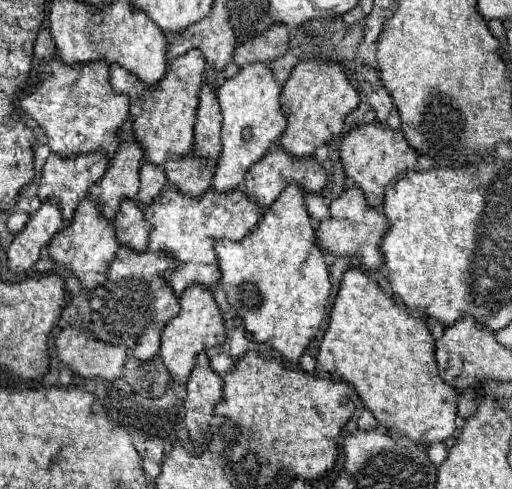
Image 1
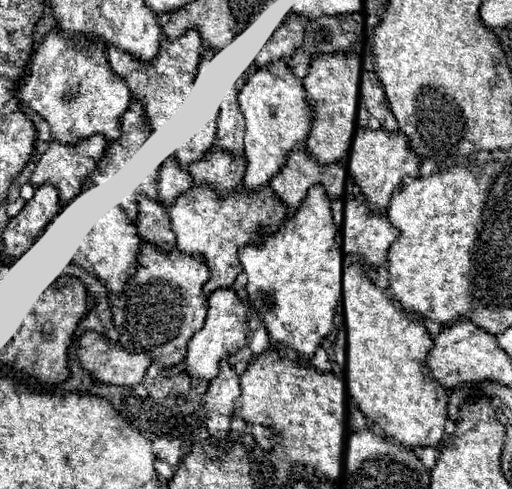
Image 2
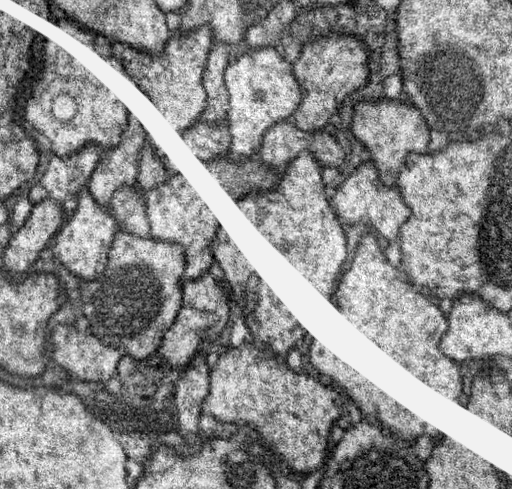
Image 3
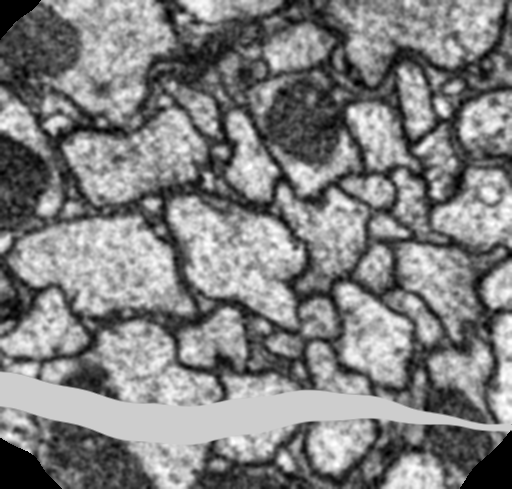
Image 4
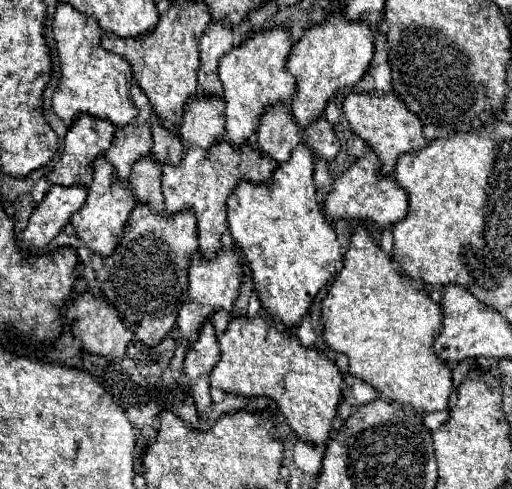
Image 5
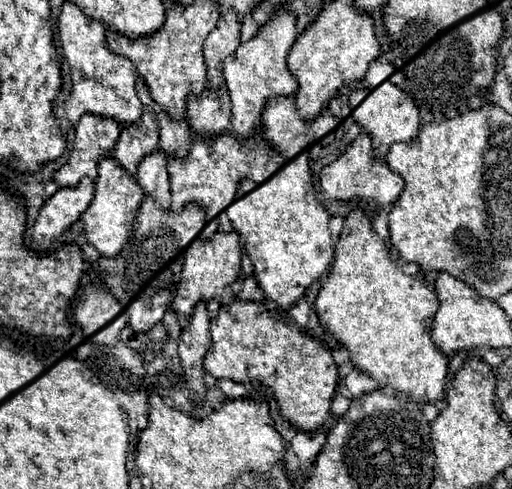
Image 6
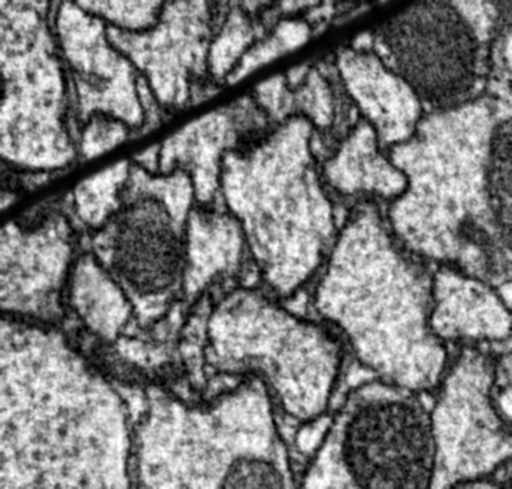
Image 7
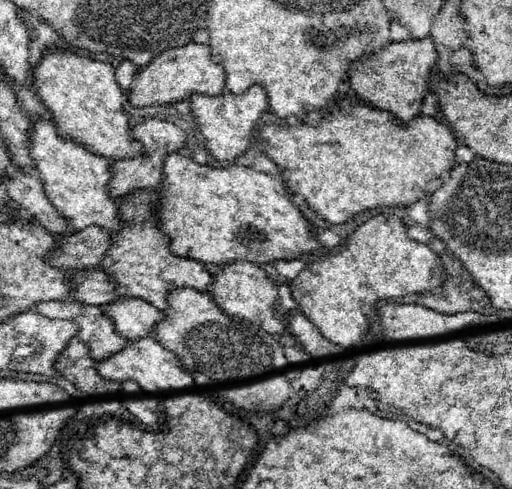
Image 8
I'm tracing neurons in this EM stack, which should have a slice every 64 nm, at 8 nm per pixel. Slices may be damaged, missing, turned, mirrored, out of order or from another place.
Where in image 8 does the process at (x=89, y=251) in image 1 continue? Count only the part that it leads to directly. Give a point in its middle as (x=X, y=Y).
(x=165, y=378)

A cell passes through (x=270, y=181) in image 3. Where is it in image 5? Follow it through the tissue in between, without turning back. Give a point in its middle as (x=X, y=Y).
(x=205, y=179)

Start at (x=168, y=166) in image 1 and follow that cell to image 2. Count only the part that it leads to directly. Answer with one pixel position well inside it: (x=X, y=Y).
(x=224, y=171)

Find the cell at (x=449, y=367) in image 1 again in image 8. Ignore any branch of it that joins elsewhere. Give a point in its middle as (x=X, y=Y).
(x=397, y=79)

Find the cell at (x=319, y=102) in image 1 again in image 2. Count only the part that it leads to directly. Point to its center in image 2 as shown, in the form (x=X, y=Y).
(x=341, y=90)

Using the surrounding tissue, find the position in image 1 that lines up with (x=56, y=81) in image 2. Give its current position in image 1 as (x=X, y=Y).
(x=57, y=89)

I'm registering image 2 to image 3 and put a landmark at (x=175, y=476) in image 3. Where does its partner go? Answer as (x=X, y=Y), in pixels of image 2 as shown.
(x=207, y=470)

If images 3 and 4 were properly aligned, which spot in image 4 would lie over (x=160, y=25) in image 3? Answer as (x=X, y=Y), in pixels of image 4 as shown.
(x=485, y=296)

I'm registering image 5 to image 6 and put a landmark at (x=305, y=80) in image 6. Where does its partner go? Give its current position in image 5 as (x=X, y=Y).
(x=302, y=76)

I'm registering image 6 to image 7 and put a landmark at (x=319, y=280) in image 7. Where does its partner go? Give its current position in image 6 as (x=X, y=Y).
(x=318, y=281)

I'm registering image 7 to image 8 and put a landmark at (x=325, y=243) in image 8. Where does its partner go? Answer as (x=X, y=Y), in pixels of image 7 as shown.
(x=293, y=293)

